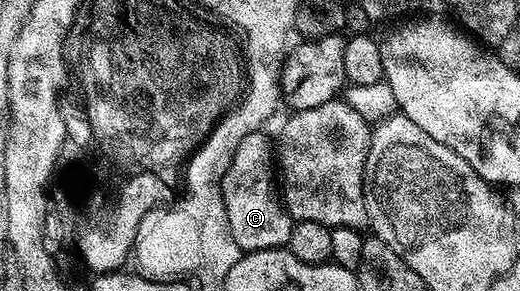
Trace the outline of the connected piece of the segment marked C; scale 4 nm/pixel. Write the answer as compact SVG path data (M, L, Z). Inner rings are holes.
M253 131L236 145L235 155L231 164L228 165L226 176L222 179L223 208L227 211L227 221L230 226L232 237L236 241L239 252L249 253L252 251L272 251L282 249L290 242L290 234L295 225L295 220L291 219L290 212L286 209L286 204L280 198L280 191L274 188L276 183L276 147L271 136Z

